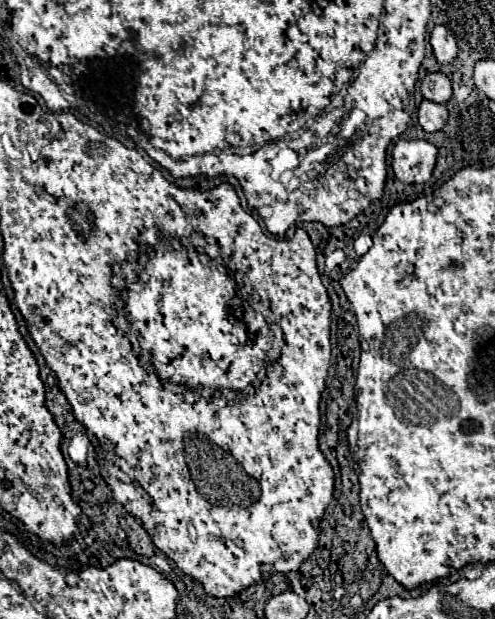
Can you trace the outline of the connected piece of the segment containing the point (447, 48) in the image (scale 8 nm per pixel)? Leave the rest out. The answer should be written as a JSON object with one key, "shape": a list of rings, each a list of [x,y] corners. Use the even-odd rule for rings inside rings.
{"shape":[[[436,25],[434,31],[430,33],[430,45],[434,51],[434,57],[438,63],[450,63],[456,55],[458,55],[458,45],[454,35],[448,31],[448,35],[444,35],[444,27]]]}

